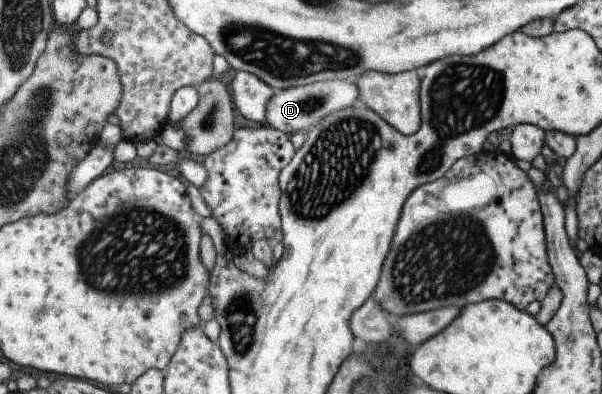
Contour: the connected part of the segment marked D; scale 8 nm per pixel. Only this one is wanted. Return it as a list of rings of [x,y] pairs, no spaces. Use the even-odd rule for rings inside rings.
[[[330,80],[314,82],[313,84],[274,90],[271,100],[267,102],[265,109],[265,123],[274,129],[290,136],[294,132],[301,132],[303,128],[315,126],[323,116],[333,114],[337,110],[353,106],[357,103],[357,88],[353,80]]]

